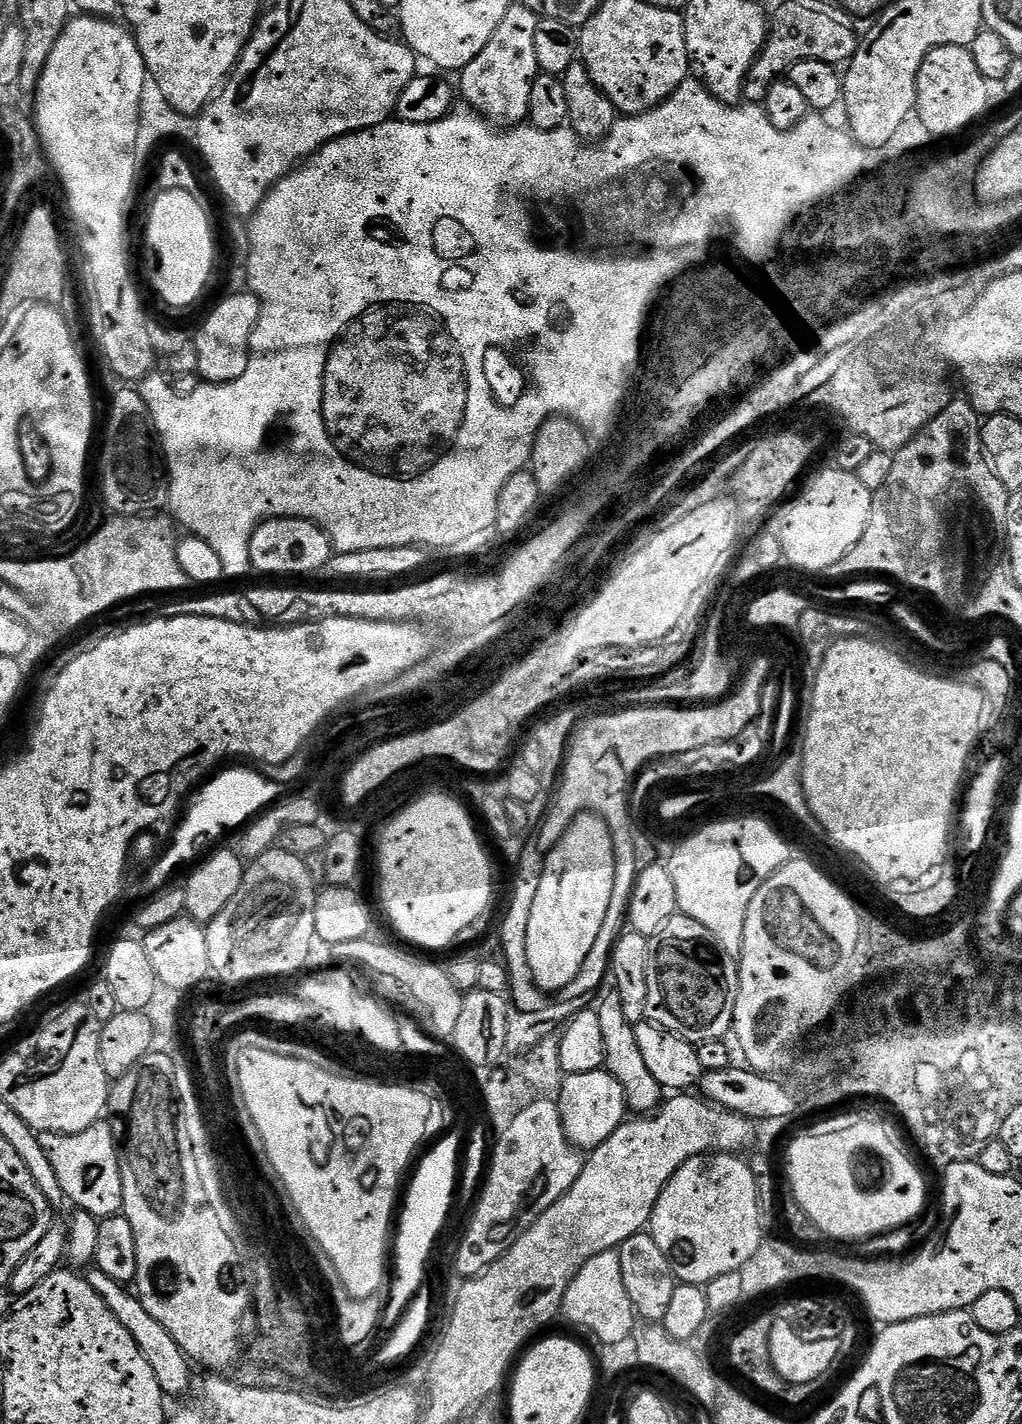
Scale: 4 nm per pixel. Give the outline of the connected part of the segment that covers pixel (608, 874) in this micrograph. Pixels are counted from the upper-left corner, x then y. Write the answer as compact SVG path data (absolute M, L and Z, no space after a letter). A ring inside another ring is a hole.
M581 814L562 834L562 838L547 853L544 859L544 873L534 897L533 908L527 911L525 926L525 954L530 966L533 981L544 994L560 994L578 977L582 964L590 957L598 932L606 919L607 907L614 894L615 844L612 829L601 816Z

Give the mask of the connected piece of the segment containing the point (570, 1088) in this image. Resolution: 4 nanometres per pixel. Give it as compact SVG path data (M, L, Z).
M606 1070L565 1075L558 1093L558 1103L562 1126L566 1130L568 1140L581 1150L591 1150L606 1142L606 1138L610 1138L610 1134L614 1134L614 1130L618 1130L618 1126L624 1123L629 1111L623 1086L618 1082L618 1078L614 1078Z

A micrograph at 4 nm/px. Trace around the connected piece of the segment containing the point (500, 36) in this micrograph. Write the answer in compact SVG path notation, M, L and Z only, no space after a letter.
M523 2L512 3L502 22L498 22L498 30L494 30L490 42L486 42L486 50L482 50L482 54L459 73L458 88L462 100L468 103L465 105L493 125L520 126L528 120L530 90L540 72L538 50L534 50L540 22L541 17Z

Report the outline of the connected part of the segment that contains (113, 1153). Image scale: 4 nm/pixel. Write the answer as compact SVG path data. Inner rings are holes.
M101 1118L78 1134L39 1133L42 1150L46 1150L46 1158L50 1158L50 1166L54 1166L58 1182L62 1182L65 1197L71 1203L73 1200L79 1211L97 1218L118 1216L124 1210L118 1136L113 1125L106 1121Z

